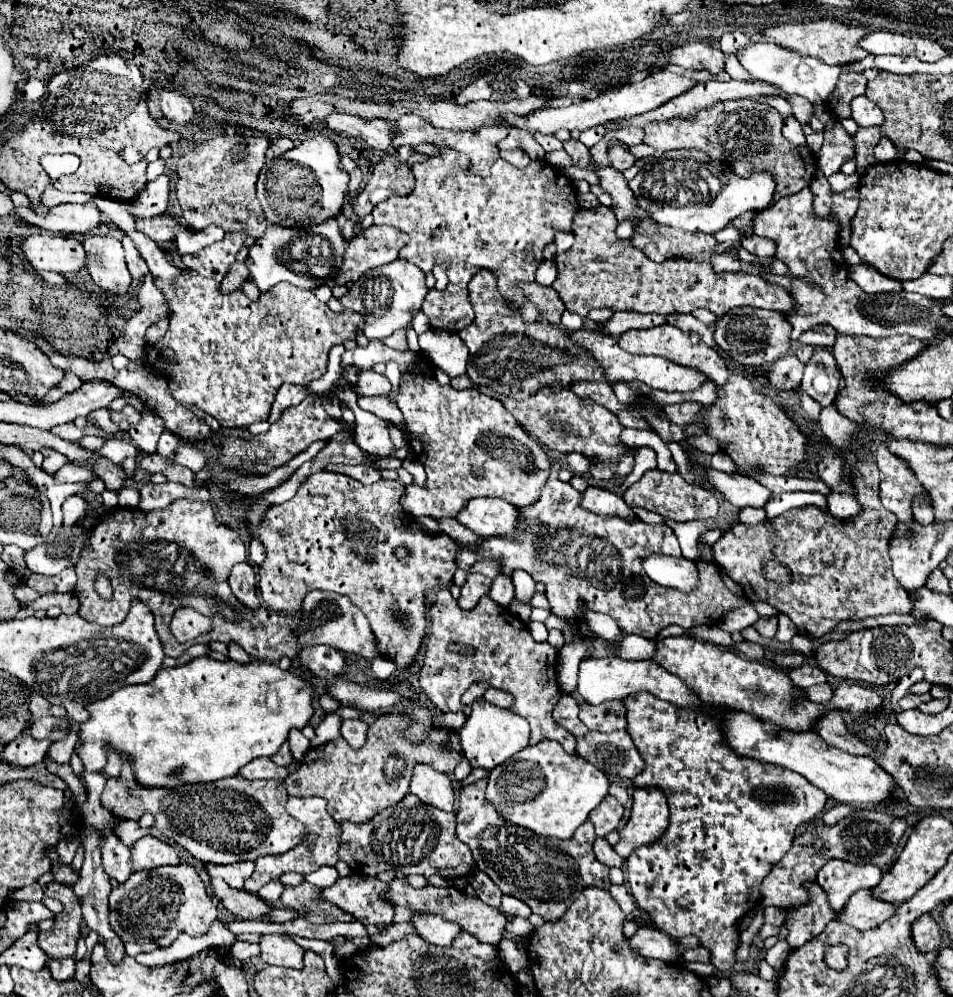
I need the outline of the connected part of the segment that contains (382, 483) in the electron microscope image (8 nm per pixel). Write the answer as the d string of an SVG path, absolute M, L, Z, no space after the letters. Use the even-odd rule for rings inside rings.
M320 471L308 477L298 493L280 505L268 509L260 527L256 527L252 537L262 541L266 547L266 561L258 567L260 575L260 595L264 603L274 611L294 613L304 605L306 593L314 589L334 591L346 595L370 621L376 645L380 645L380 655L390 659L398 671L408 671L416 659L424 629L426 629L426 593L438 585L448 585L458 569L456 553L458 545L446 533L430 535L420 529L414 517L408 517L400 505L404 485L398 481L380 479L374 485L362 485L348 475L336 475L330 471ZM396 541L402 541L410 549L410 561L396 561L394 549Z

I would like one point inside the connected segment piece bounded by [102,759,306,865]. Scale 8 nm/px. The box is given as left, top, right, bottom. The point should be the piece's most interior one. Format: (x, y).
(232, 820)

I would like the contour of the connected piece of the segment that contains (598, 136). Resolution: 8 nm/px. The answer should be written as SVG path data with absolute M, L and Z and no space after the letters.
M592 127L592 129L588 129L588 131L584 131L582 135L580 135L580 141L584 143L584 145L596 145L596 143L600 143L602 141L602 137L606 135L608 131L606 131L606 127Z

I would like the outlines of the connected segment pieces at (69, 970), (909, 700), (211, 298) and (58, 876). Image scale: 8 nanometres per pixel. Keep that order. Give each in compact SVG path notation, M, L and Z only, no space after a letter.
M68 957L64 961L48 961L50 965L50 971L52 971L52 977L58 979L58 981L64 981L64 979L72 979L74 977L74 959Z
M908 693L902 701L900 701L900 709L916 709L918 703L922 701L930 701L932 695L930 693L924 693L924 695L914 695L914 693Z
M100 199L96 205L102 211L104 221L112 221L112 225L120 227L134 239L136 247L148 263L149 271L154 275L154 283L162 289L170 303L170 329L154 347L146 351L146 361L152 369L172 377L168 387L180 405L200 407L222 427L248 427L256 421L266 421L274 395L282 383L296 383L306 387L312 379L322 377L326 373L330 349L338 343L344 343L346 339L354 339L358 329L364 329L364 317L360 313L348 309L334 313L326 303L318 301L312 291L302 291L290 283L278 283L268 293L260 293L258 301L252 301L246 297L242 287L222 295L218 281L200 275L186 279L178 267L168 263L166 255L154 245L154 241L134 229L134 219L128 215L128 211L124 211L124 203Z
M50 847L46 853L48 853L50 865L52 865L54 881L56 881L56 883L64 883L64 885L68 885L68 887L74 887L76 881L80 879L80 873L76 873L76 871L72 869L72 865L64 865L64 863L60 861L60 855L58 855L56 847Z

